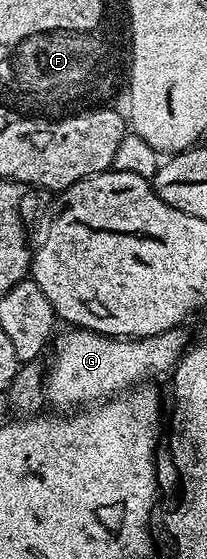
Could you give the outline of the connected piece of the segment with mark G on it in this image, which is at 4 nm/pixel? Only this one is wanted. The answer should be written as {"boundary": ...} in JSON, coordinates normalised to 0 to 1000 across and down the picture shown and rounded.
{"boundary":[[[338,585],[314,592],[333,594],[251,610],[256,646],[232,646],[217,669],[217,714],[275,733],[449,726],[715,682],[700,678],[749,665],[812,667],[923,614],[889,585],[676,605],[488,601],[415,587]]]}

